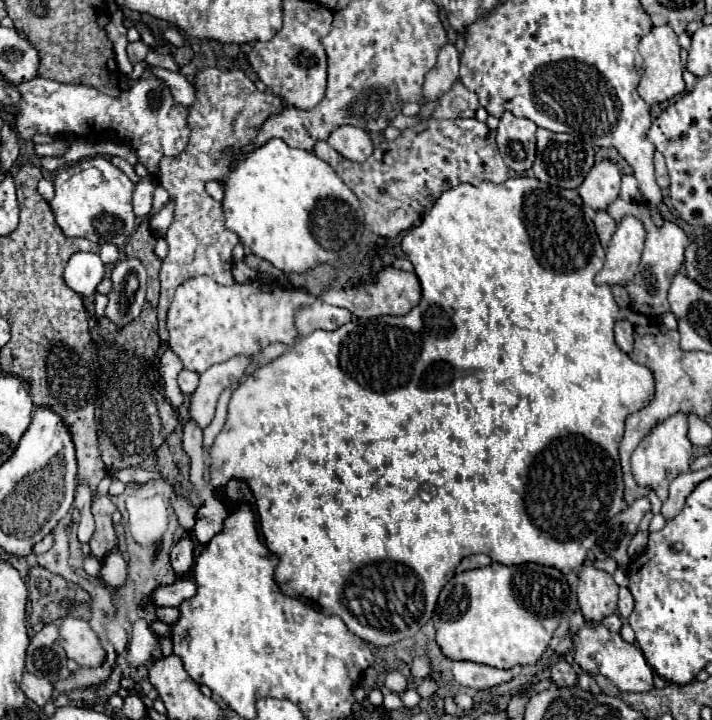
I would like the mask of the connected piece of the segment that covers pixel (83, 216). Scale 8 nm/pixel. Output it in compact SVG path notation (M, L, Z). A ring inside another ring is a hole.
M106 157L82 159L76 165L62 169L54 179L54 189L56 195L50 201L50 207L66 237L82 237L98 245L112 243L122 247L136 229L136 215L132 211L134 183Z

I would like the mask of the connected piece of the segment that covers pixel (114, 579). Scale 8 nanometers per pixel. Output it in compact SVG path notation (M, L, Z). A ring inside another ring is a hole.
M118 551L108 553L100 569L100 579L104 581L104 585L118 589L126 583L126 577L128 577L128 563L124 561L124 557Z

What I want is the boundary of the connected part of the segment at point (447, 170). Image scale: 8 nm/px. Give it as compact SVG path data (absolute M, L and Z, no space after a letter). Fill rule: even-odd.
M430 119L428 123L418 123L414 127L404 129L394 141L382 141L364 163L352 163L344 159L326 141L318 141L314 153L320 159L324 159L336 171L336 175L340 175L340 179L354 191L364 211L364 223L372 229L374 235L380 237L396 237L400 231L418 225L424 213L428 213L434 207L436 199L444 191L460 183L472 183L472 185L482 181L504 183L508 179L508 167L502 161L496 147L496 133L478 119L450 119L450 121Z

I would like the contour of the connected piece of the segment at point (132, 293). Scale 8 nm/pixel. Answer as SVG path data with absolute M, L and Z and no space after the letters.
M122 259L112 267L112 291L104 317L118 329L140 315L146 297L146 269L140 259Z

